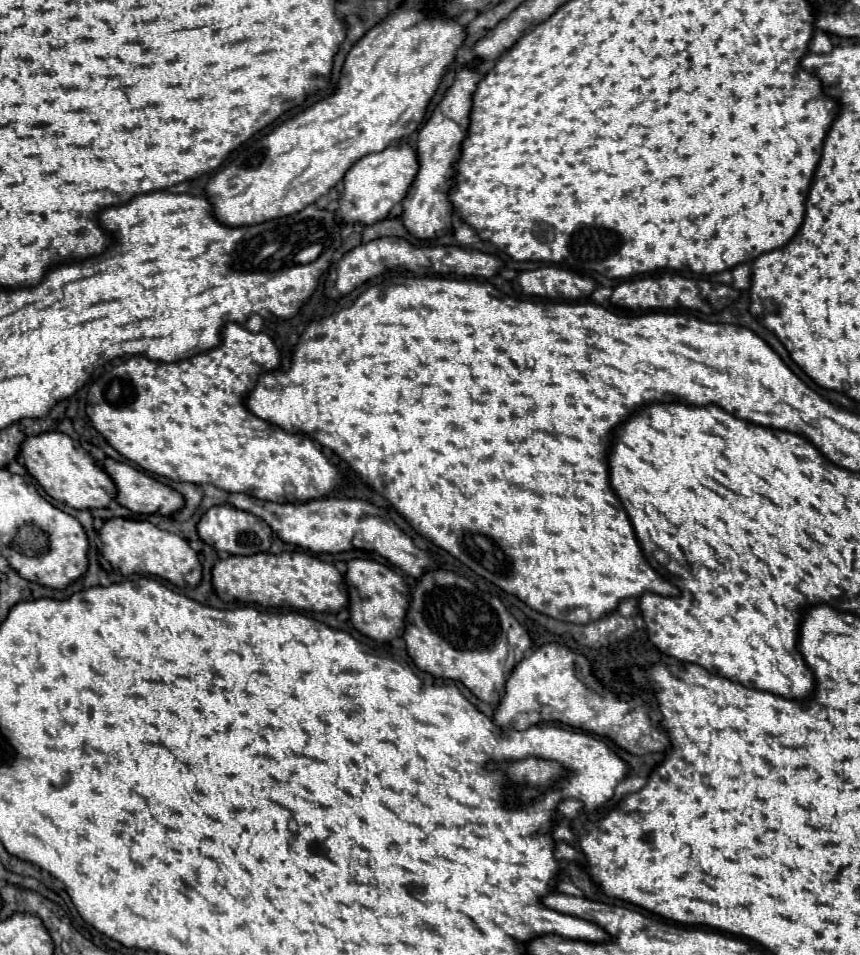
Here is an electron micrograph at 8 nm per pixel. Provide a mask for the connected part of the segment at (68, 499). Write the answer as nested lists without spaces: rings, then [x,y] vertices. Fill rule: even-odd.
[[[45,432],[25,438],[21,444],[21,458],[23,466],[33,478],[37,478],[41,488],[47,490],[53,500],[71,508],[105,508],[117,494],[113,480],[95,464],[89,452],[85,452],[79,444],[75,448],[75,442],[67,434]]]

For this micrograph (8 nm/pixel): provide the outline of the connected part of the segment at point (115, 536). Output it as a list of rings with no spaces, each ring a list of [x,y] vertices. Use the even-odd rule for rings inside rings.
[[[109,518],[99,530],[101,554],[121,574],[153,574],[175,586],[197,586],[201,582],[201,564],[185,538],[159,530],[147,520]]]

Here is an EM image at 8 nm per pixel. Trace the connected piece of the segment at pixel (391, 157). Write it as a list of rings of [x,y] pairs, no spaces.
[[[395,144],[395,146],[385,148],[383,152],[363,156],[345,174],[345,180],[343,180],[345,190],[341,194],[341,206],[337,214],[347,224],[353,224],[353,222],[375,224],[383,220],[389,214],[389,210],[405,198],[417,172],[419,172],[417,148],[409,144]]]

